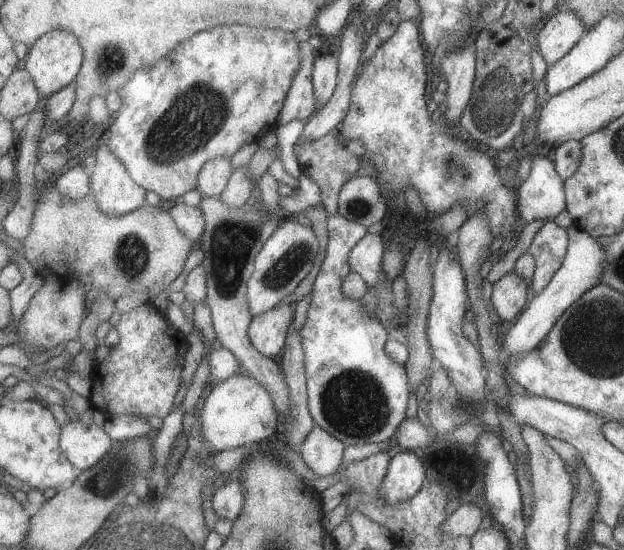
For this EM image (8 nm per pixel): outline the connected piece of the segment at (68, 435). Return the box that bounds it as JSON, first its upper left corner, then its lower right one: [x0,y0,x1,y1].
[60,407,111,472]

